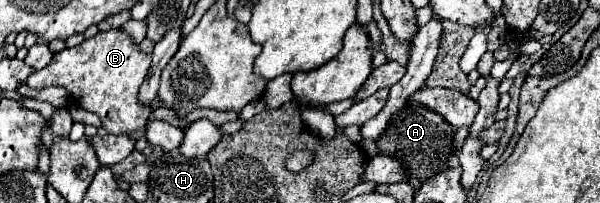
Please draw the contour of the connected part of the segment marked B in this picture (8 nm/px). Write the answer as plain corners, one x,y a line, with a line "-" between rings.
112,29
84,39
76,47
66,47
64,51
54,53
52,61
44,69
34,71
26,85
32,89
50,85
68,89
80,107
96,113
102,119
108,133
124,135
144,127
150,115
150,107
138,103
138,89
148,73
150,61
152,57
140,53
138,45
132,43
122,29

